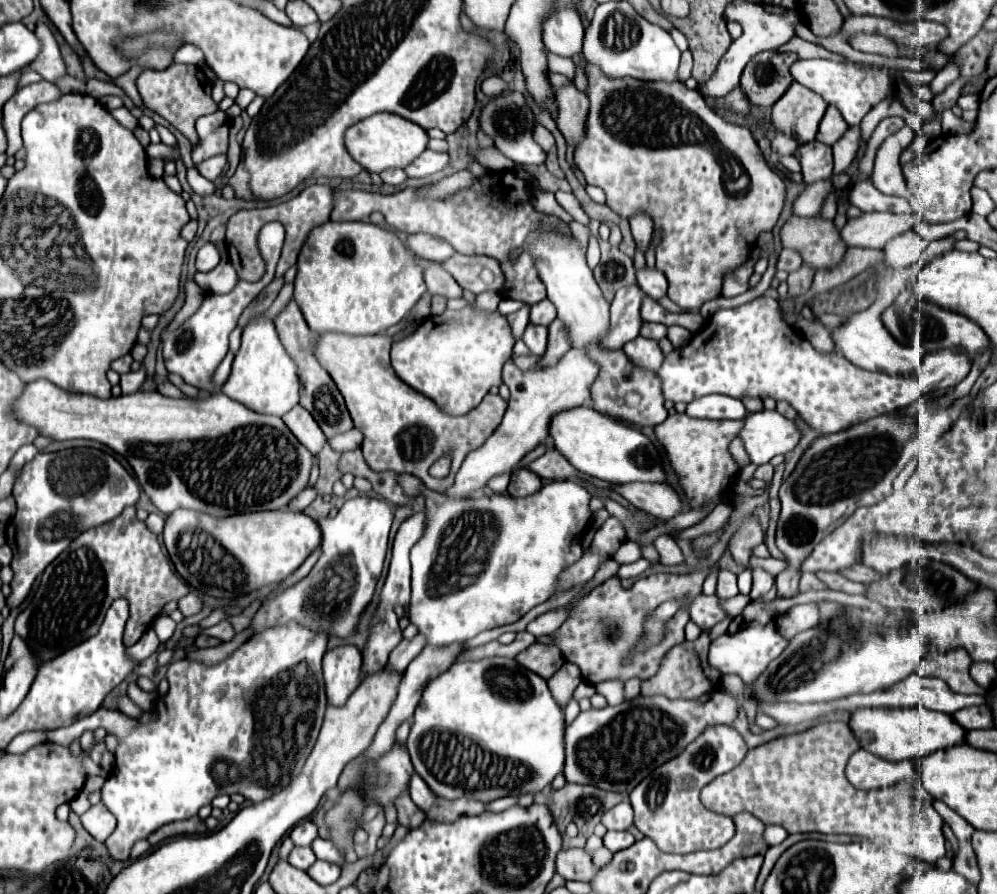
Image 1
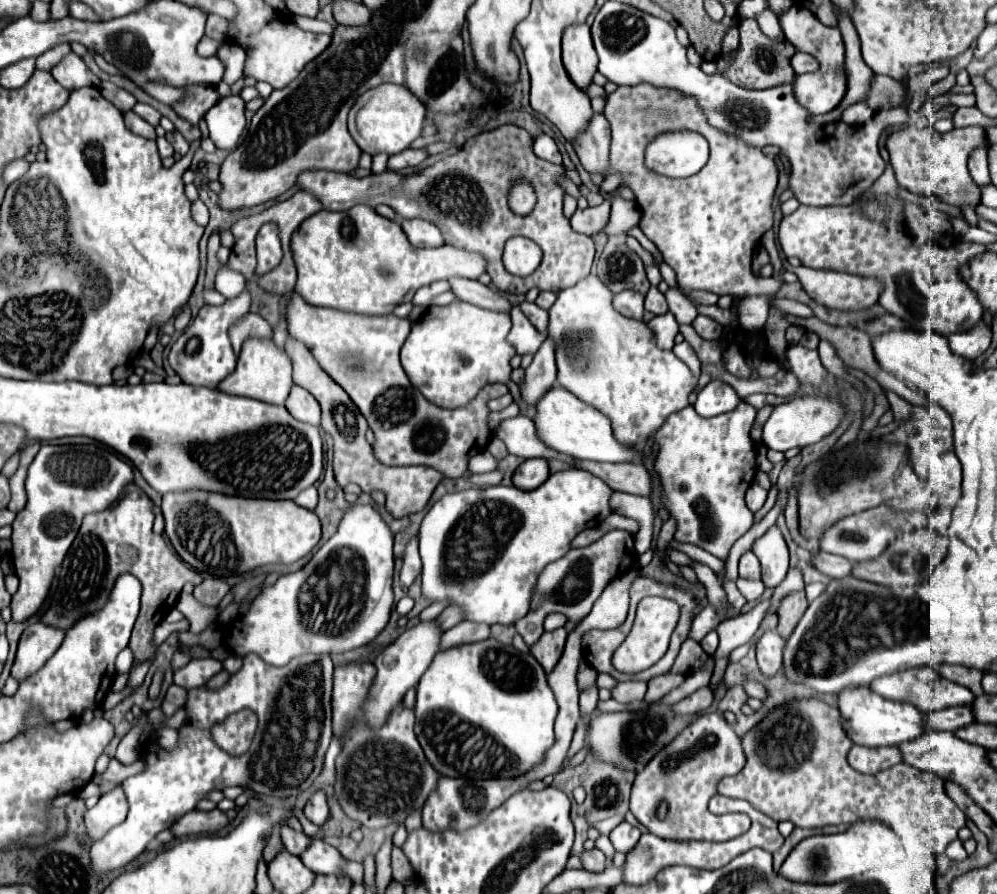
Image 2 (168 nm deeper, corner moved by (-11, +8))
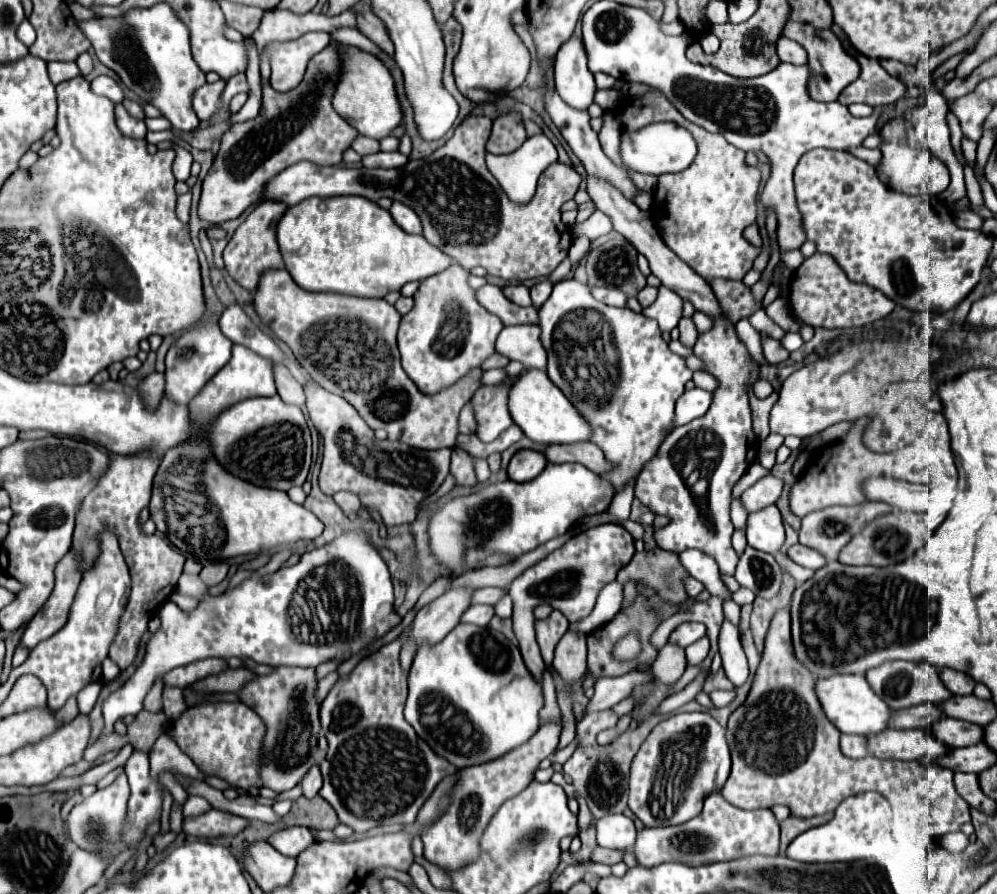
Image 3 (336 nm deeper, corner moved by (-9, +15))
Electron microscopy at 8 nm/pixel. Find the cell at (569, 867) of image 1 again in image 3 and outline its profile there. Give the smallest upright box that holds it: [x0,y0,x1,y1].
[592,847,624,865]

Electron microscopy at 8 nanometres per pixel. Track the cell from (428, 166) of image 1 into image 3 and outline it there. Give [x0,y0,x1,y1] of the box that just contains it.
[362,151,406,169]

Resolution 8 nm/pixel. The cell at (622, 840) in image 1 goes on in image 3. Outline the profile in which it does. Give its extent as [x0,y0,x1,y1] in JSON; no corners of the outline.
[596,815,636,849]

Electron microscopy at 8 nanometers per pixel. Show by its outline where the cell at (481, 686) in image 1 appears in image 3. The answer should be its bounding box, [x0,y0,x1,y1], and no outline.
[406,623,542,769]

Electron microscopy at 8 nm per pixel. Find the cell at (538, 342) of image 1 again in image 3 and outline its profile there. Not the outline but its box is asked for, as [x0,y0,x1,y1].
[502,285,532,307]

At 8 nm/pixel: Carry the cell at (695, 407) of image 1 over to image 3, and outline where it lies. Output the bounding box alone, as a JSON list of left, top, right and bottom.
[676,389,712,425]

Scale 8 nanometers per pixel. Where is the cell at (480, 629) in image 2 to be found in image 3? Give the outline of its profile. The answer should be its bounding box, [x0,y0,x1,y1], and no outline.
[462,605,494,627]

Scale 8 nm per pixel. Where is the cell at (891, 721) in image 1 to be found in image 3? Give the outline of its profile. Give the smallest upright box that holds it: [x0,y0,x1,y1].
[814,675,892,735]

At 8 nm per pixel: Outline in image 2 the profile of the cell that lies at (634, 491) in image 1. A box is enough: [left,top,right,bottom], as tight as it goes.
[578,462,652,498]

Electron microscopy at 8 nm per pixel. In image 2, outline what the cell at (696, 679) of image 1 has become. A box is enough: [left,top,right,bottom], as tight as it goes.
[646,672,684,702]

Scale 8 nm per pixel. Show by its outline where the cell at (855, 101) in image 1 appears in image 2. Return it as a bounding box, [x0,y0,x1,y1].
[792,52,820,74]

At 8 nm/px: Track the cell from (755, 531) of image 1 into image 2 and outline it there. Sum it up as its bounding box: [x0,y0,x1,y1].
[740,554,760,578]

